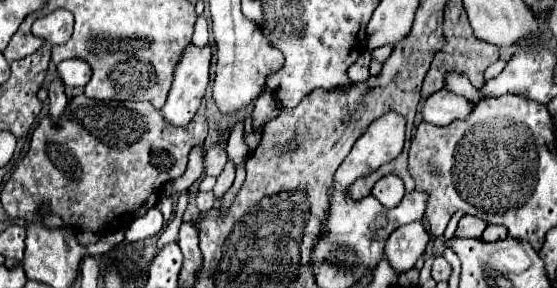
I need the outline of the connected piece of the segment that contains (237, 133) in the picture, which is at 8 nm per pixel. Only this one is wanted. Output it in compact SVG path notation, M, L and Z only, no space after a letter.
M240 119L234 129L232 129L232 135L228 139L228 147L226 147L226 153L228 153L228 159L232 159L234 167L238 167L240 163L246 163L248 161L248 155L250 155L250 147L246 147L244 143L244 121Z

